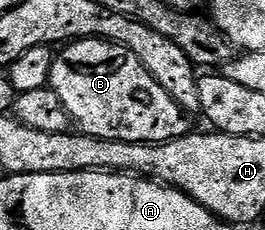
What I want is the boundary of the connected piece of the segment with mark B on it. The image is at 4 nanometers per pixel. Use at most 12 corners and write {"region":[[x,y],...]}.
{"region":[[80,37],[52,91],[85,135],[167,143],[186,113],[127,51]]}

